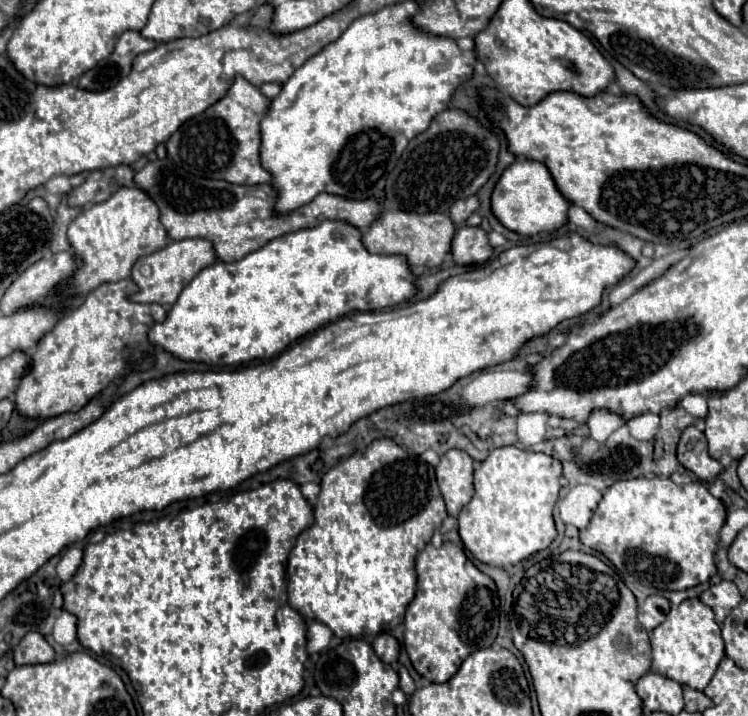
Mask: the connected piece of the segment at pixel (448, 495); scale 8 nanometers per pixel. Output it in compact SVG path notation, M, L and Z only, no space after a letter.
M448 450L436 466L436 480L450 516L458 516L474 496L472 464L474 460L464 450Z

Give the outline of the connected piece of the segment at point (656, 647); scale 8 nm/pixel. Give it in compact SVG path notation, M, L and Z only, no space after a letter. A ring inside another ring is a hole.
M698 598L684 600L682 604L672 606L666 620L656 630L652 630L650 644L652 644L652 672L672 678L694 690L704 690L708 686L720 660L726 656L720 626L714 620L714 612Z

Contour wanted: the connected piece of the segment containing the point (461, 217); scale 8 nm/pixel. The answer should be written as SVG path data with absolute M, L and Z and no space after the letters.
M470 196L470 198L464 198L462 202L454 202L454 206L450 206L450 210L448 210L448 216L454 222L454 226L462 226L466 222L466 218L472 212L476 212L476 208L478 208L478 198Z

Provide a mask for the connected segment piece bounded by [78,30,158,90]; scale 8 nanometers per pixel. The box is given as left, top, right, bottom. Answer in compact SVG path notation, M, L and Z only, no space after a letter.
M128 30L120 36L120 40L116 42L114 52L102 60L96 68L88 70L86 74L80 76L78 86L84 90L106 90L112 88L114 84L118 84L132 68L132 60L142 54L148 52L152 48L156 48L158 42L144 38L140 32L136 30Z

